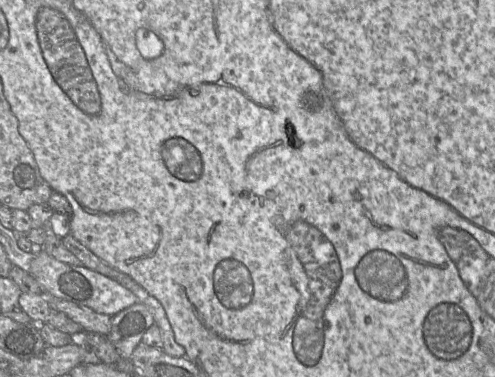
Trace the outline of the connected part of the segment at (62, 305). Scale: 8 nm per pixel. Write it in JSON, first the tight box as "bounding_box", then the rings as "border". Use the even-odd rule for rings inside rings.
{"bounding_box":[43,295,111,336],"border":[[[43,295],[48,299],[51,308],[65,313],[70,319],[78,323],[83,331],[107,336],[111,330],[111,317],[98,313],[93,309],[67,301],[51,295]]]}

